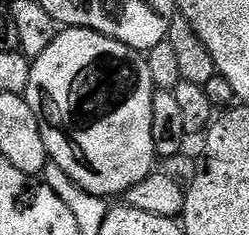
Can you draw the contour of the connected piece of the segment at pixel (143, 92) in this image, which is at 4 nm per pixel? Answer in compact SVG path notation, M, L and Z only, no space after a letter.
M86 27L59 30L52 45L30 65L28 102L36 105L38 126L42 128L47 156L80 189L93 195L121 196L132 185L144 181L154 170L156 148L152 137L152 101L155 85L147 60L128 45L109 39Z

